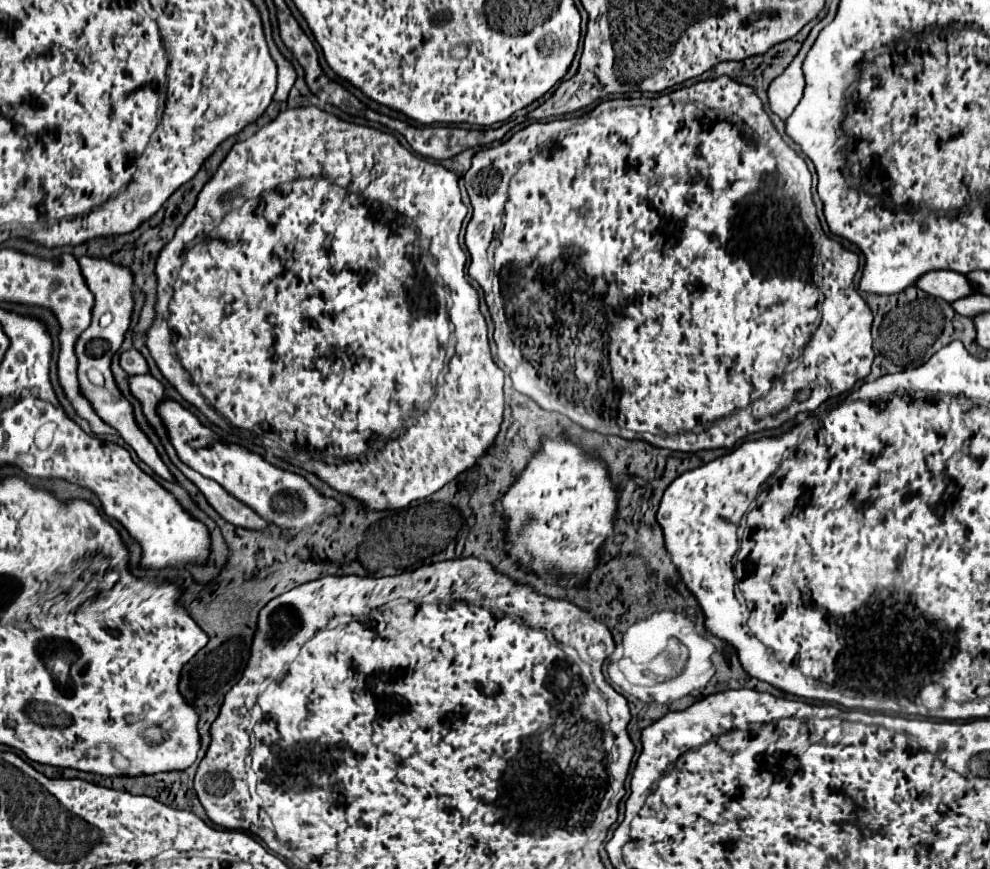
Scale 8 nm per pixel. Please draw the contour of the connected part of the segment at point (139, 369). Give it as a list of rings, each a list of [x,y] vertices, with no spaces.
[[[128,349],[120,355],[120,367],[128,373],[128,375],[144,375],[148,373],[148,365],[146,359],[142,357],[140,351],[136,349]]]

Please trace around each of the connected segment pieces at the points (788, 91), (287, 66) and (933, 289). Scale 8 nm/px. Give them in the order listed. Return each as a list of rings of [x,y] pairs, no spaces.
[[[810,43],[806,47],[802,47],[802,51],[792,61],[792,65],[768,89],[770,109],[784,121],[792,115],[798,101],[802,99],[802,91],[804,91],[802,61],[804,61],[804,53],[808,51],[808,47],[810,47]]]
[[[268,37],[268,39],[270,39],[270,41],[266,41],[266,43],[268,43],[268,47],[270,47],[270,55],[272,55],[272,59],[274,59],[276,65],[278,65],[278,87],[276,87],[276,93],[274,93],[274,101],[286,101],[288,91],[292,89],[292,85],[294,85],[294,81],[296,81],[296,71],[294,71],[292,63],[286,61],[286,59],[280,55],[280,51],[276,49],[272,37]]]
[[[928,271],[916,281],[916,287],[948,303],[954,303],[956,299],[968,297],[972,293],[968,279],[956,271]]]

